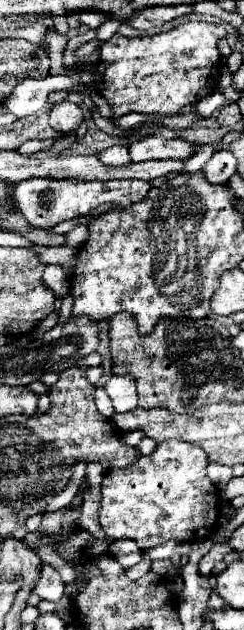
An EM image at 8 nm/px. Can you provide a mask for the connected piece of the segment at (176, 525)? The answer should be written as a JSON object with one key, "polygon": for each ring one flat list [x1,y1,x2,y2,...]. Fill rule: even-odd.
{"polygon":[[172,439,158,443,150,455,140,457,128,467,110,469,102,481,102,503,98,511,98,519,106,537,132,539,140,549,152,549,168,539,198,541,202,537,210,537,220,519,220,493,208,479,206,465,206,453,198,445]]}

